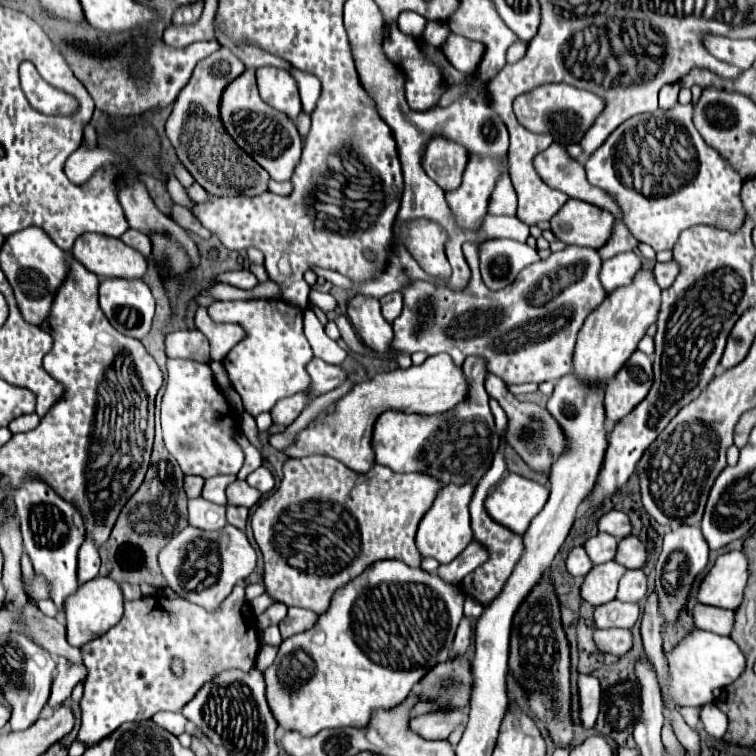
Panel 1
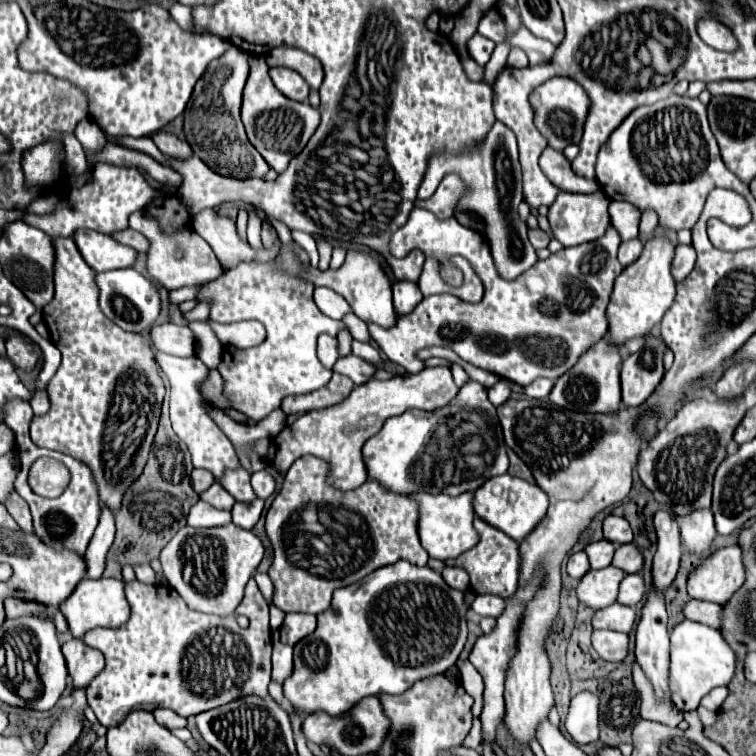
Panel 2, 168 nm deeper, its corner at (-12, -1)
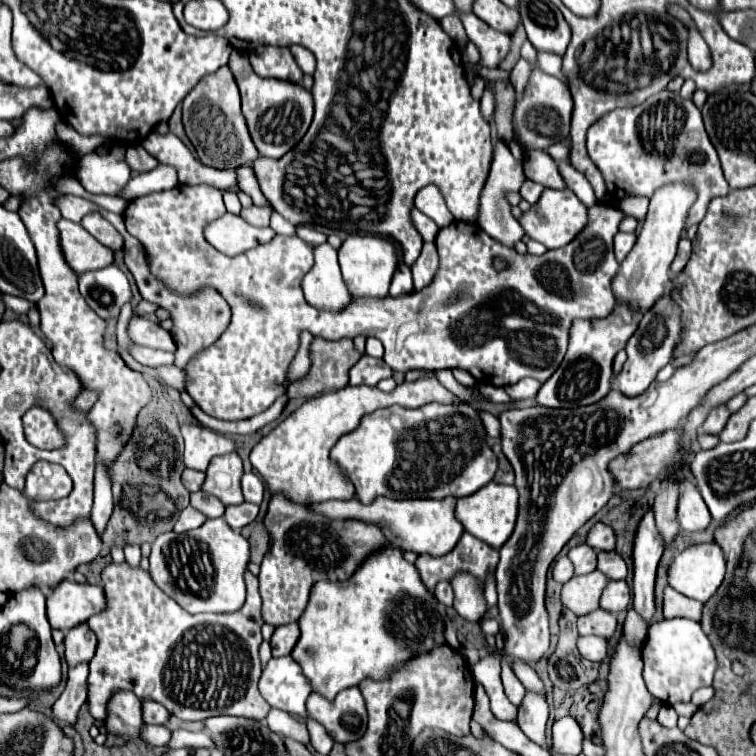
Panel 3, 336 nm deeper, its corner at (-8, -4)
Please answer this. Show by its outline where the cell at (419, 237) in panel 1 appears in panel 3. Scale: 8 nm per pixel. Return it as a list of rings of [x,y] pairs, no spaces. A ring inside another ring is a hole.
[[[178,185],[172,191],[152,193],[131,200],[124,211],[126,229],[144,245],[148,265],[158,279],[164,279],[164,283],[178,293],[194,293],[200,287],[210,285],[226,299],[232,309],[232,319],[226,331],[220,335],[220,343],[204,349],[186,365],[186,391],[202,411],[216,419],[250,419],[266,411],[278,397],[282,397],[292,381],[298,381],[290,377],[290,363],[300,347],[302,331],[310,331],[314,337],[328,341],[338,341],[344,337],[354,339],[358,335],[376,337],[384,345],[384,361],[394,371],[406,373],[412,369],[438,371],[460,367],[484,385],[506,387],[524,377],[534,377],[544,383],[556,371],[556,367],[560,367],[566,355],[572,323],[576,319],[604,319],[616,307],[616,299],[610,287],[612,277],[618,271],[618,261],[612,251],[612,237],[618,233],[618,223],[624,215],[620,209],[602,203],[588,209],[590,221],[574,241],[562,249],[546,251],[540,257],[520,255],[488,237],[478,225],[454,221],[452,225],[442,227],[436,235],[440,271],[434,283],[418,293],[410,293],[408,297],[400,299],[352,299],[352,303],[340,313],[318,311],[306,303],[302,293],[302,279],[310,271],[314,259],[312,245],[304,243],[300,237],[276,235],[270,243],[254,249],[254,261],[240,261],[238,257],[226,257],[216,251],[204,239],[202,229],[210,219],[220,217],[224,211],[226,207],[222,201],[222,191],[208,185]],[[496,259],[506,261],[506,267],[496,269]]]

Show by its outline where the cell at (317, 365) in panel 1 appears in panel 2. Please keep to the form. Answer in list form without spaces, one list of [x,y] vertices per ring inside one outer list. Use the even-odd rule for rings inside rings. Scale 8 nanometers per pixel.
[[[350,354],[350,356],[340,358],[334,364],[334,372],[340,372],[340,374],[348,376],[354,384],[364,384],[376,374],[376,368],[372,364],[368,364],[368,362],[364,362],[362,358]]]

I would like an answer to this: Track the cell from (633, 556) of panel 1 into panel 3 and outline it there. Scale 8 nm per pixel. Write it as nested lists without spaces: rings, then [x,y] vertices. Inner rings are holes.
[[[600,551],[598,553],[598,569],[610,579],[626,579],[626,563],[616,551]]]

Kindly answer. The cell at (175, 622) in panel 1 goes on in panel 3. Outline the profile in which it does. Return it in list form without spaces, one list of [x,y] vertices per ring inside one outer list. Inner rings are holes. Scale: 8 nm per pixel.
[[[110,563],[102,571],[102,587],[108,607],[100,615],[88,619],[88,627],[96,633],[98,649],[90,661],[88,675],[88,713],[96,721],[106,721],[108,701],[120,689],[132,691],[142,703],[162,703],[172,715],[182,721],[204,721],[214,715],[238,715],[256,721],[264,721],[270,707],[258,691],[258,679],[262,663],[258,647],[262,643],[262,599],[258,593],[258,579],[246,573],[246,603],[234,613],[186,613],[172,597],[164,595],[152,583],[152,577],[142,569],[132,569],[128,563]]]

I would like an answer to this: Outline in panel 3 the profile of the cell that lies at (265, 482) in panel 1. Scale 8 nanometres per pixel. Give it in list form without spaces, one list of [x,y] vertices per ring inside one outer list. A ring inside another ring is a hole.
[[[246,473],[246,475],[242,477],[242,493],[244,493],[244,499],[246,499],[248,503],[260,505],[260,503],[262,503],[262,495],[264,495],[264,483],[260,481],[258,475]]]

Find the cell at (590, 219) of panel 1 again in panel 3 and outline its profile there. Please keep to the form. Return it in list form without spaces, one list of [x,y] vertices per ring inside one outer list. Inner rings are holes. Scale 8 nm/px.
[[[544,189],[538,203],[532,205],[532,209],[522,215],[520,225],[524,227],[526,235],[532,237],[534,241],[540,241],[548,249],[560,249],[568,245],[588,225],[588,207],[584,207],[584,203],[580,203],[580,199],[576,199],[576,195],[572,195],[572,191],[568,189],[564,191]]]

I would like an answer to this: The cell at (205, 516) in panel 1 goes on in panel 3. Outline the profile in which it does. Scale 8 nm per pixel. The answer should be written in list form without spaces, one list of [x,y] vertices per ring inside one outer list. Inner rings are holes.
[[[186,507],[182,513],[180,513],[180,519],[176,521],[174,525],[174,531],[176,533],[184,533],[184,531],[192,531],[196,527],[202,527],[206,523],[206,517],[200,515],[200,511],[194,511],[194,507]]]

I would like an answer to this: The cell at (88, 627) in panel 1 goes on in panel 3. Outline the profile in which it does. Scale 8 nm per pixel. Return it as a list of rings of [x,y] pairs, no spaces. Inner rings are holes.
[[[62,581],[46,599],[48,621],[52,629],[68,631],[80,623],[86,623],[92,615],[104,611],[104,589],[90,583]]]

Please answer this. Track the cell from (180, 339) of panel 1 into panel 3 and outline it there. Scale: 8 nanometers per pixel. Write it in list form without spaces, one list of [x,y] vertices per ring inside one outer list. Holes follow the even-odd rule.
[[[132,317],[128,333],[134,339],[134,343],[138,343],[138,345],[162,349],[162,351],[170,351],[170,353],[176,351],[176,343],[172,339],[172,333],[162,329],[158,323],[144,319],[144,317]]]

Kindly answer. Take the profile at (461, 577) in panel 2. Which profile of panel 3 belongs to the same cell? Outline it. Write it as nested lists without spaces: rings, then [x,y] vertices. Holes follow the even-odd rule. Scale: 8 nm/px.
[[[440,581],[440,583],[434,587],[434,595],[436,595],[436,599],[438,599],[442,605],[452,607],[452,601],[454,601],[454,591],[452,591],[450,581]]]

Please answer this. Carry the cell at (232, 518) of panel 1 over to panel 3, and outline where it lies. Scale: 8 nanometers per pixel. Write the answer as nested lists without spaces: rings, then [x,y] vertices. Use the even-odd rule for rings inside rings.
[[[240,503],[240,505],[230,505],[230,507],[226,507],[224,519],[226,519],[226,523],[228,523],[232,529],[240,531],[240,529],[246,527],[248,523],[252,523],[252,521],[256,519],[256,515],[258,515],[258,505],[254,505],[254,503]]]

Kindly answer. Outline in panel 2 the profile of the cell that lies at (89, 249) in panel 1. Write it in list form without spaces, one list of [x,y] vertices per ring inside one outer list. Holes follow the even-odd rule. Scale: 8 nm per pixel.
[[[80,228],[74,232],[72,238],[74,238],[82,258],[86,260],[86,264],[94,272],[128,268],[136,260],[136,254],[132,252],[132,248],[118,244],[108,234],[92,232],[88,228]]]

